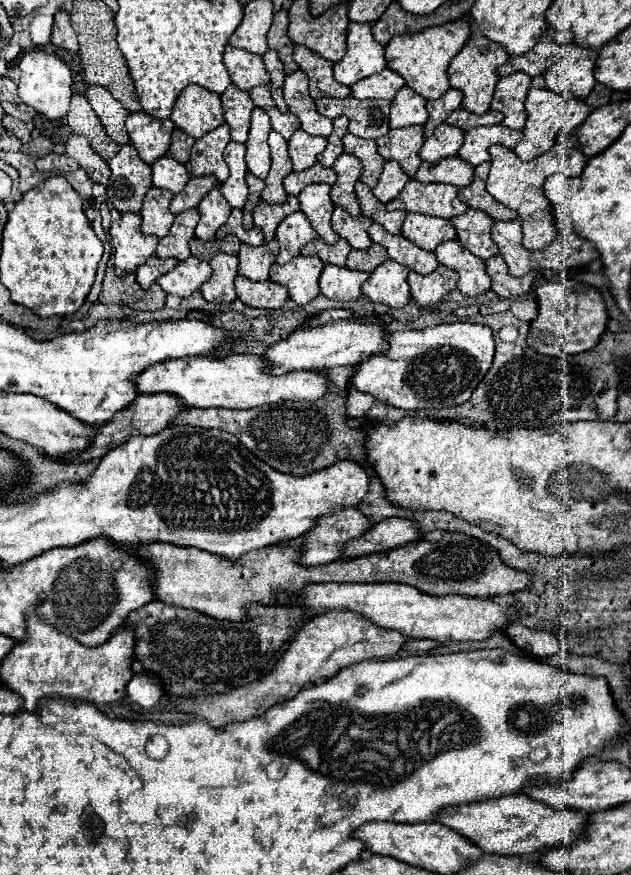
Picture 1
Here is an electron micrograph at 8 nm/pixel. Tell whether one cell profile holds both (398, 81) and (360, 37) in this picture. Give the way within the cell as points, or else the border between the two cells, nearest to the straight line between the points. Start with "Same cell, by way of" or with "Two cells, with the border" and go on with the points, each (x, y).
Two cells, with the border (350, 88), (357, 81), (381, 72), (387, 67)

